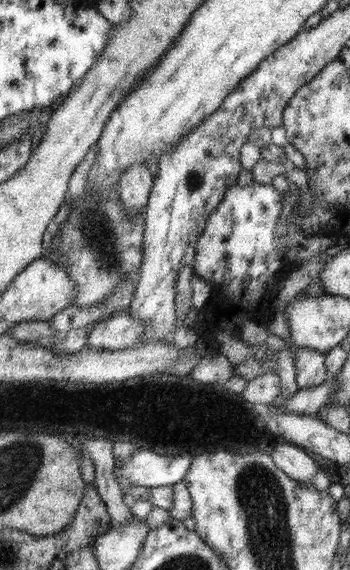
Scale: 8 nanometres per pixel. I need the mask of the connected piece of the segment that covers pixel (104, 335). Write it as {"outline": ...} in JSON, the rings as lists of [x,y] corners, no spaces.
{"outline":[[[130,312],[107,316],[90,332],[87,346],[99,351],[119,351],[136,347],[145,336],[145,324]]]}

